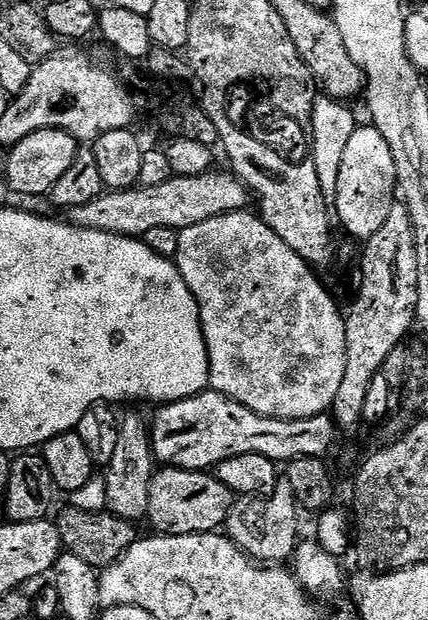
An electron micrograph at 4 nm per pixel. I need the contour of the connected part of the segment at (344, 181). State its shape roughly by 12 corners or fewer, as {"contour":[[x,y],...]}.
{"contour":[[372,125],[347,141],[333,204],[368,241],[397,199],[391,147]]}

